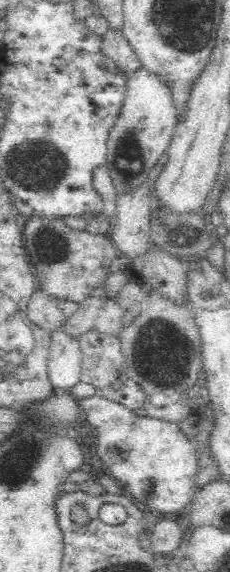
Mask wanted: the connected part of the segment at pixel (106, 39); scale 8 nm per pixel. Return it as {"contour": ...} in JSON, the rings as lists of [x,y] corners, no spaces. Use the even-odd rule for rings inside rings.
{"contour":[[[108,30],[101,37],[99,51],[101,51],[103,57],[109,61],[113,61],[119,67],[119,71],[127,77],[127,80],[136,70],[140,70],[139,61],[137,61],[133,51],[127,46],[122,32]]]}

